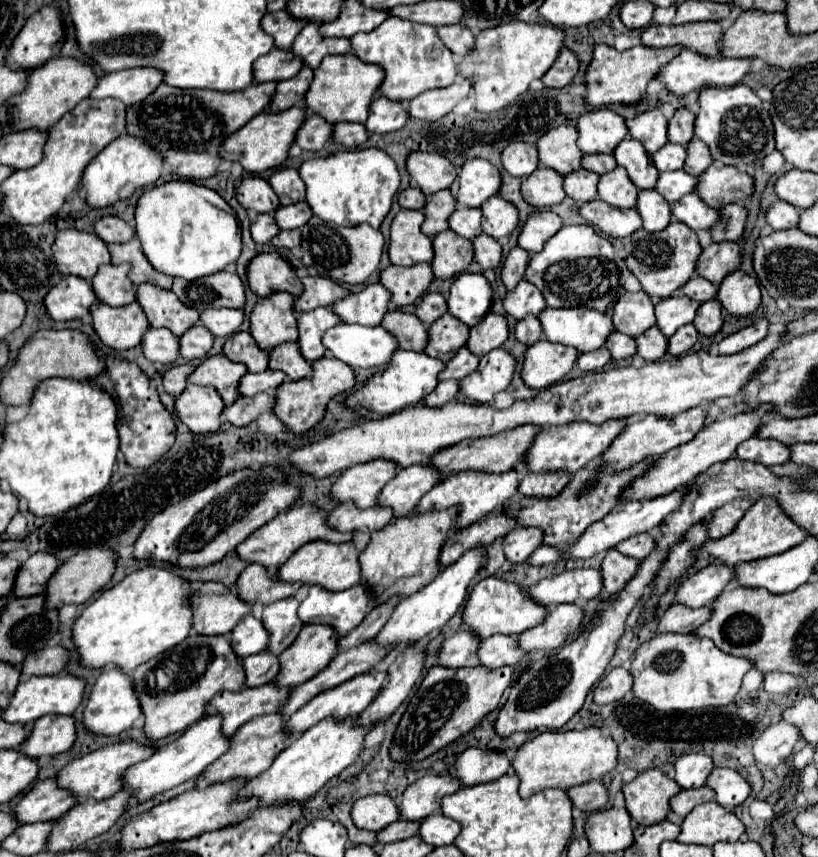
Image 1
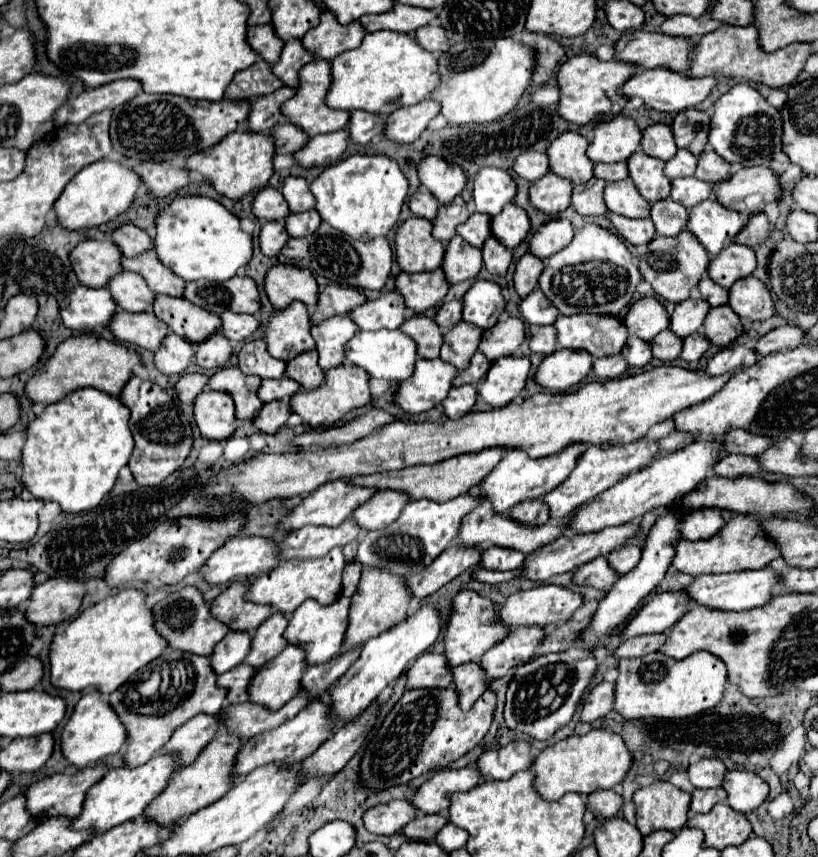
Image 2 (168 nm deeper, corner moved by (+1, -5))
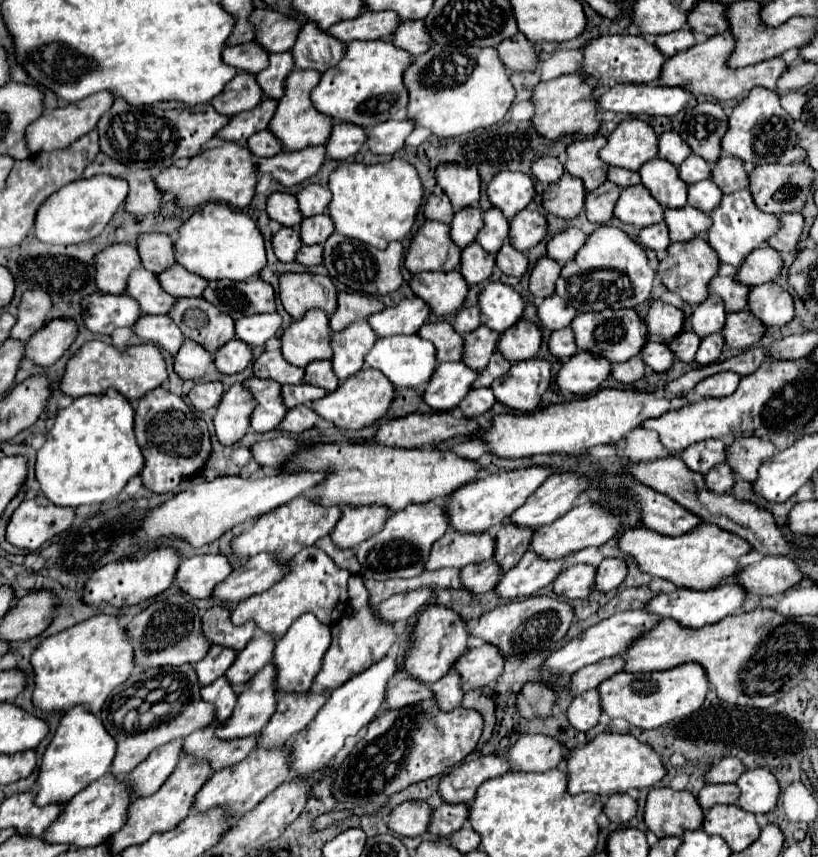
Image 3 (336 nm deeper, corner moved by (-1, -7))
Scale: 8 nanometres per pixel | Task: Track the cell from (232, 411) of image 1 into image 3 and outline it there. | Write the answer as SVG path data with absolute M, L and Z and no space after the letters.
M298 405L294 409L288 409L288 413L282 419L282 423L278 425L278 429L286 431L286 433L302 433L302 431L310 429L318 419L320 417L308 405Z

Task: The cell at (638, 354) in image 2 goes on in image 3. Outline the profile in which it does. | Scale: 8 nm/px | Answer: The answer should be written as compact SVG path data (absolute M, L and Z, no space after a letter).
M648 341L642 351L640 351L640 359L654 369L656 373L662 373L666 369L670 369L670 365L674 363L674 355L672 351L668 351L668 347L664 343L652 343Z

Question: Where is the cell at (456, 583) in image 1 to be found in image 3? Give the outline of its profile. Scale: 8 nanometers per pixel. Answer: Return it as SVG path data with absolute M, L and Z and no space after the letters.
M386 655L384 659L372 663L366 671L354 675L348 683L342 683L340 687L336 687L330 695L330 703L326 703L326 707L322 707L322 711L318 711L318 715L312 719L310 727L306 727L306 731L300 731L290 747L292 751L292 769L298 775L310 775L318 769L324 769L334 755L344 747L346 737L350 735L358 735L358 731L362 727L366 727L376 711L382 707L384 699L386 699L386 687L388 681L394 677L398 665L396 659L392 659L390 655Z

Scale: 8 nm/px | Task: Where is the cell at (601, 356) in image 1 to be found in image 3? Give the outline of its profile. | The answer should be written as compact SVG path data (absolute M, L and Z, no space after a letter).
M632 357L626 363L612 365L612 373L610 375L616 381L620 381L620 383L630 385L630 383L634 383L634 381L638 381L638 379L644 377L644 369L646 369L646 365L642 363L642 359L640 357Z

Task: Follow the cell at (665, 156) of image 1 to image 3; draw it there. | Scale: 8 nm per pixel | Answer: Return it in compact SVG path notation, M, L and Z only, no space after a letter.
M690 155L680 167L678 167L678 175L684 183L696 183L702 179L710 177L712 167L698 155Z

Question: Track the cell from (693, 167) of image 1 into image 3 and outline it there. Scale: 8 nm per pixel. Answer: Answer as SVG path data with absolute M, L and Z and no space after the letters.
M722 155L712 167L710 179L720 187L722 193L734 193L734 191L746 189L748 173L744 171L744 163L740 159Z

